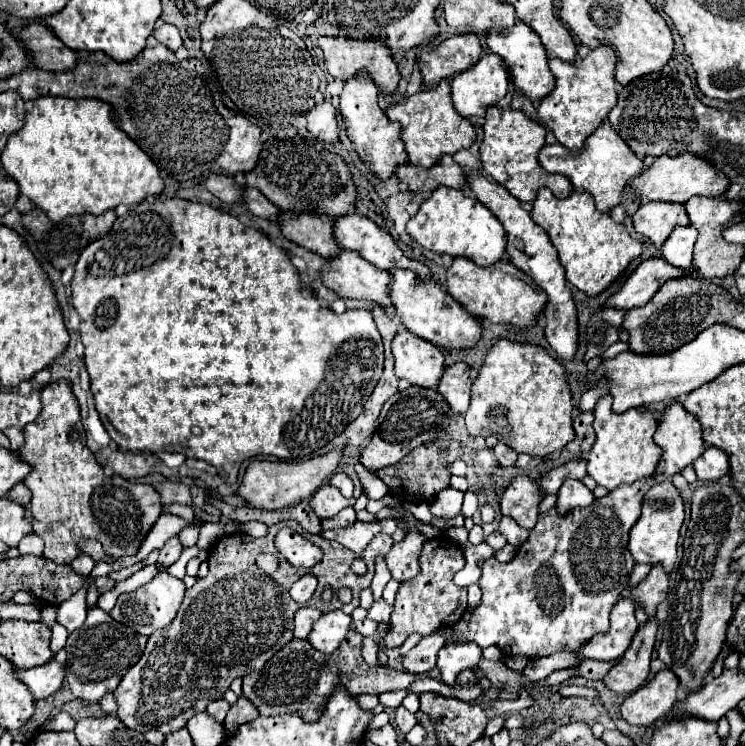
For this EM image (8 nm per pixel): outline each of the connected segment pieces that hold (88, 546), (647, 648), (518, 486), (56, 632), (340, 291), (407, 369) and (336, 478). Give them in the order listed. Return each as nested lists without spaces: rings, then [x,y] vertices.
[[[89,541],[89,543],[81,543],[81,551],[83,553],[87,553],[87,555],[91,555],[95,561],[99,561],[99,559],[111,559],[111,557],[107,557],[105,553],[103,553],[103,549],[101,549],[101,543],[93,543],[93,541]]]
[[[653,615],[645,625],[637,629],[637,635],[633,637],[629,649],[621,659],[617,659],[615,667],[605,677],[609,689],[617,693],[631,693],[645,683],[649,675],[649,661],[655,643],[655,633],[657,633],[657,617]]]
[[[517,475],[501,495],[501,513],[513,517],[523,529],[533,529],[539,515],[539,503],[543,499],[539,481]]]
[[[55,623],[53,627],[53,637],[51,637],[51,651],[53,653],[57,653],[57,651],[61,651],[63,647],[65,647],[65,641],[67,641],[67,631],[65,631],[65,627],[63,625],[59,625],[59,623]]]
[[[343,251],[337,259],[329,261],[325,267],[323,283],[343,299],[365,299],[383,305],[391,315],[395,307],[389,297],[389,285],[393,275],[389,271],[379,271],[365,263],[355,251]]]
[[[405,329],[395,335],[391,349],[395,357],[395,375],[399,379],[407,379],[411,385],[419,387],[437,387],[447,369],[445,357],[437,345],[419,339]]]
[[[335,473],[335,475],[329,479],[329,483],[331,483],[333,487],[337,487],[337,489],[343,493],[343,497],[347,497],[347,499],[353,497],[353,481],[351,481],[351,477],[349,477],[347,473]]]

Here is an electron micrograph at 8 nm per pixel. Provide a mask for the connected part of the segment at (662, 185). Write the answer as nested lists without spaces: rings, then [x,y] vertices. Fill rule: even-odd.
[[[683,153],[679,157],[657,157],[655,163],[637,175],[631,181],[631,189],[637,193],[641,205],[649,201],[671,201],[671,203],[685,203],[693,195],[705,195],[705,197],[719,197],[729,189],[729,179],[721,175],[721,171],[715,171],[705,159],[697,159],[695,155]]]

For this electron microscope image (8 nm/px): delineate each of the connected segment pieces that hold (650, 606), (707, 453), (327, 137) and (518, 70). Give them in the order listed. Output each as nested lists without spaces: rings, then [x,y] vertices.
[[[655,563],[649,575],[635,589],[625,589],[623,595],[631,595],[635,603],[645,607],[647,615],[653,615],[657,605],[665,601],[667,591],[669,591],[669,575],[661,563]]]
[[[705,447],[703,455],[695,459],[693,469],[701,481],[715,481],[729,473],[727,455],[717,447]]]
[[[317,103],[307,115],[307,129],[323,139],[323,141],[337,141],[337,121],[335,109],[331,103]]]
[[[517,21],[509,29],[491,29],[487,33],[487,45],[493,53],[497,53],[505,59],[515,87],[521,89],[527,97],[537,101],[537,99],[543,99],[553,89],[555,79],[553,79],[551,69],[547,67],[547,51],[543,47],[541,39],[537,39],[537,33],[527,23]]]

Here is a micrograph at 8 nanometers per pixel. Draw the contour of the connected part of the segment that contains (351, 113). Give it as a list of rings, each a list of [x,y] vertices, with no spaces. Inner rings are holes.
[[[359,71],[343,83],[343,93],[339,97],[341,99],[339,111],[345,119],[347,135],[353,141],[359,157],[369,165],[369,169],[379,179],[389,179],[395,173],[397,165],[407,163],[407,155],[405,155],[405,147],[399,135],[399,125],[397,121],[389,121],[389,117],[377,103],[377,95],[379,95],[379,89],[373,85],[373,79],[369,77],[369,73]]]

